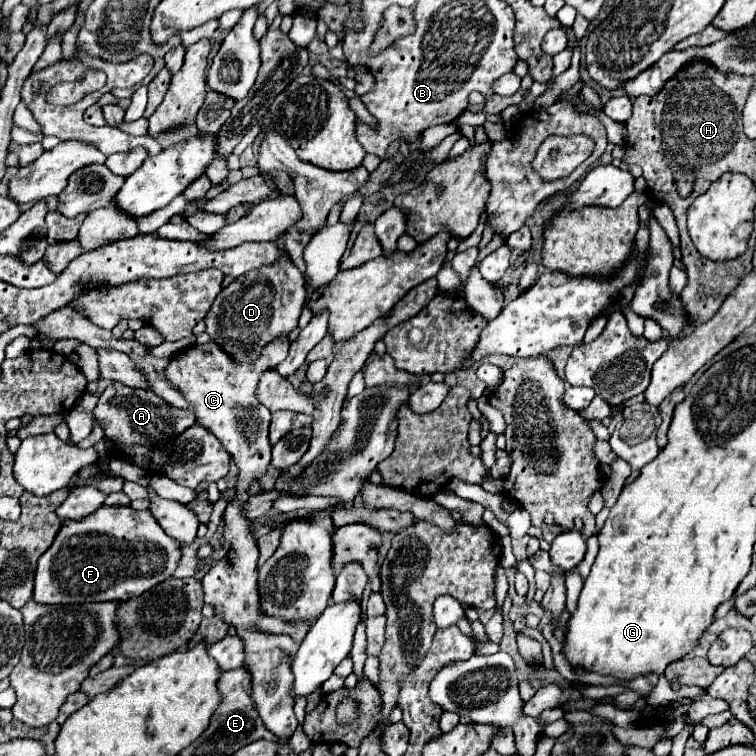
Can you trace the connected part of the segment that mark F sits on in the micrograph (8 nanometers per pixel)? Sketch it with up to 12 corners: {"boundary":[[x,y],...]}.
{"boundary":[[150,511],[64,519],[32,599],[134,599],[182,545]]}

